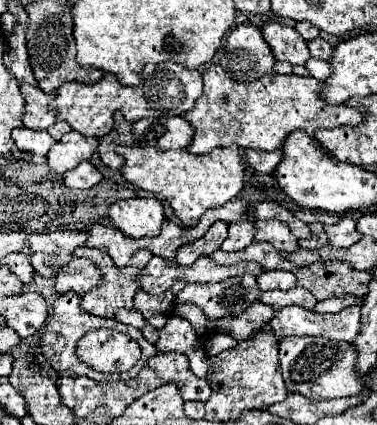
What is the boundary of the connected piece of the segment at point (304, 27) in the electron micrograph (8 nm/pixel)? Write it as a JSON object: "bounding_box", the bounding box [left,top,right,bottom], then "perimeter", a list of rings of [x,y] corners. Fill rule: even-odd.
{"bounding_box":[297,22,319,40],"perimeter":[[[297,22],[297,32],[299,32],[299,36],[303,38],[303,40],[313,40],[313,38],[317,38],[319,36],[319,30],[311,24],[311,22]]]}

